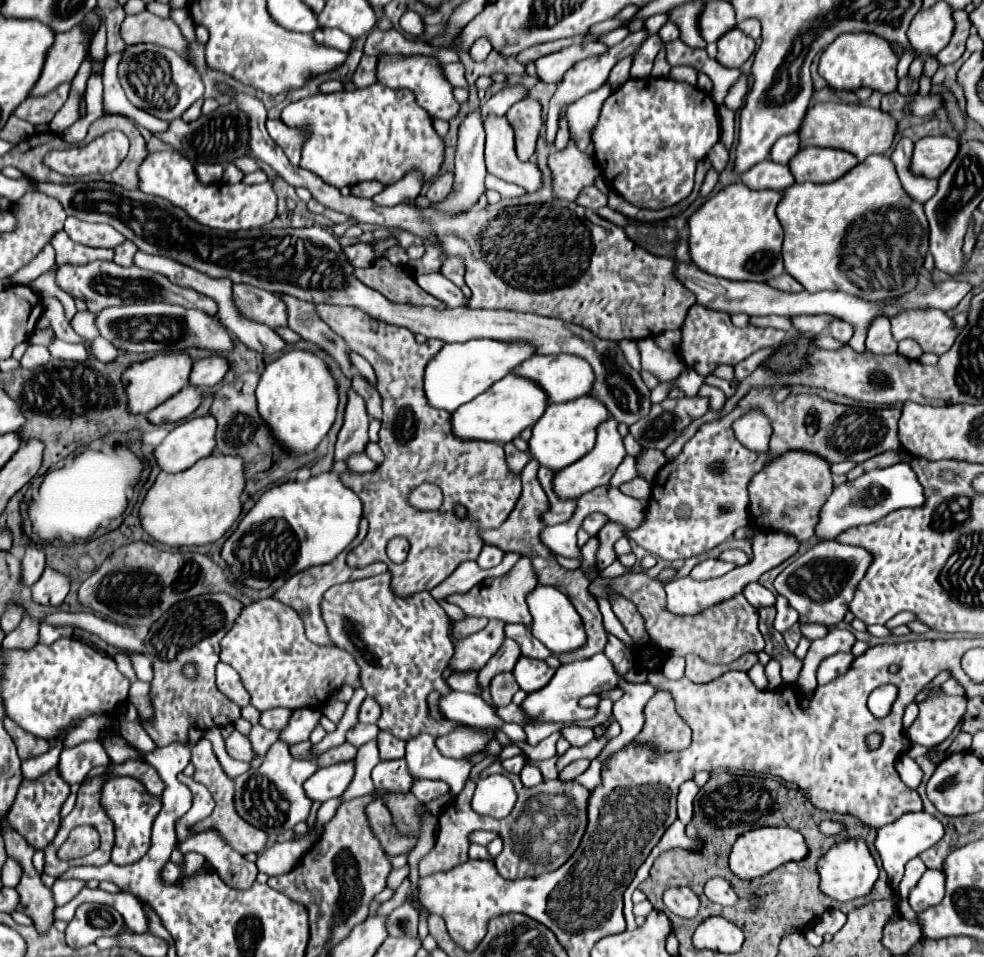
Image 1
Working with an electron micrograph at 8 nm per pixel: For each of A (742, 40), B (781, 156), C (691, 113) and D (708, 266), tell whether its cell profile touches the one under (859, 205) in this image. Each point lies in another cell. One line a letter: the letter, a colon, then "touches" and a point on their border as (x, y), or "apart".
A: apart
B: apart
C: apart
D: touches (782, 230)

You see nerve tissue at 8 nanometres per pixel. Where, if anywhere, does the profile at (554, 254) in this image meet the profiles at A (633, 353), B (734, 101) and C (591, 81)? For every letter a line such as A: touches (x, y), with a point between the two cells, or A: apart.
A: touches (627, 338)
B: apart
C: apart

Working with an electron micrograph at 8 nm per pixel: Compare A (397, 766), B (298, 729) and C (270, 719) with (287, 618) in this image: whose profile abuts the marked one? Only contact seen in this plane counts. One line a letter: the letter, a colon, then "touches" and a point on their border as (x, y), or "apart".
A: apart
B: touches (306, 707)
C: touches (277, 706)

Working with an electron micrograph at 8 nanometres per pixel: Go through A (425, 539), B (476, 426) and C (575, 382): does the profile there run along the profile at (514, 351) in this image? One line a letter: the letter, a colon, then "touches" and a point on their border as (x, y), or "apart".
A: touches (423, 389)
B: touches (479, 394)
C: touches (520, 363)

